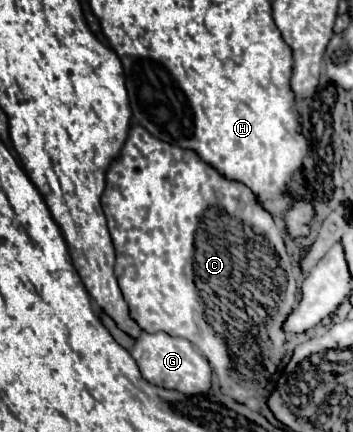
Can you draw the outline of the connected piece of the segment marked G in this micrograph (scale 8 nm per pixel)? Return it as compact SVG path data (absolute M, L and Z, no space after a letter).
M142 332L140 338L136 340L134 348L130 350L130 354L136 360L144 380L148 380L154 386L162 386L162 388L168 388L168 390L178 390L178 392L188 394L188 396L206 394L210 390L210 376L212 376L210 364L184 338L174 338L166 332L156 332L156 334Z

